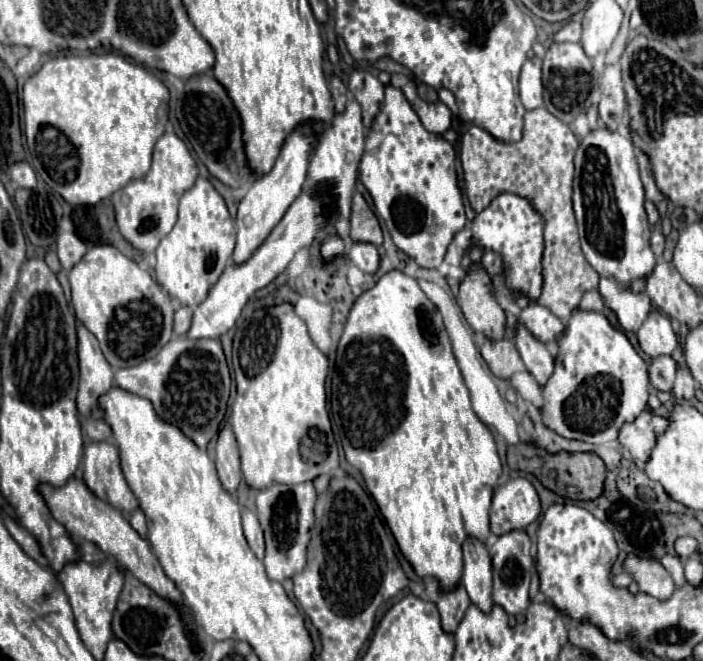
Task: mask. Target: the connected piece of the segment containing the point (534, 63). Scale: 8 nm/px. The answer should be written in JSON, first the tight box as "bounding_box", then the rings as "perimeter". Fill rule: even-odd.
{"bounding_box":[520,58,542,110],"perimeter":[[[530,58],[520,72],[520,100],[526,110],[542,106],[542,60]]]}

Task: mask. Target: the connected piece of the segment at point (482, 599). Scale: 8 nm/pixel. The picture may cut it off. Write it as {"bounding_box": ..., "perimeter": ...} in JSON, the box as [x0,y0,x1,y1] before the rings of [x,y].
{"bounding_box":[462,538,492,612],"perimeter":[[[468,538],[464,542],[464,574],[462,584],[472,600],[482,612],[492,610],[492,564],[486,546],[476,540]]]}

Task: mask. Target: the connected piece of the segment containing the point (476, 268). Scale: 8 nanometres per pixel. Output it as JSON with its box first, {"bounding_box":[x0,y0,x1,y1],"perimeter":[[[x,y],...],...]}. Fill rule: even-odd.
{"bounding_box":[458,262,506,340],"perimeter":[[[476,262],[470,264],[464,280],[460,282],[458,304],[472,330],[484,334],[488,340],[504,338],[506,314],[494,296],[488,272],[484,272]]]}

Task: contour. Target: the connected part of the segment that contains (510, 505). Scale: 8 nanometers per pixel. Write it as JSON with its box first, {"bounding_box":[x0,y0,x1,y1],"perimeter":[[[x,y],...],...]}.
{"bounding_box":[490,478,538,536],"perimeter":[[[512,478],[494,490],[490,510],[492,534],[500,536],[510,530],[522,530],[538,516],[538,492],[526,478]]]}

